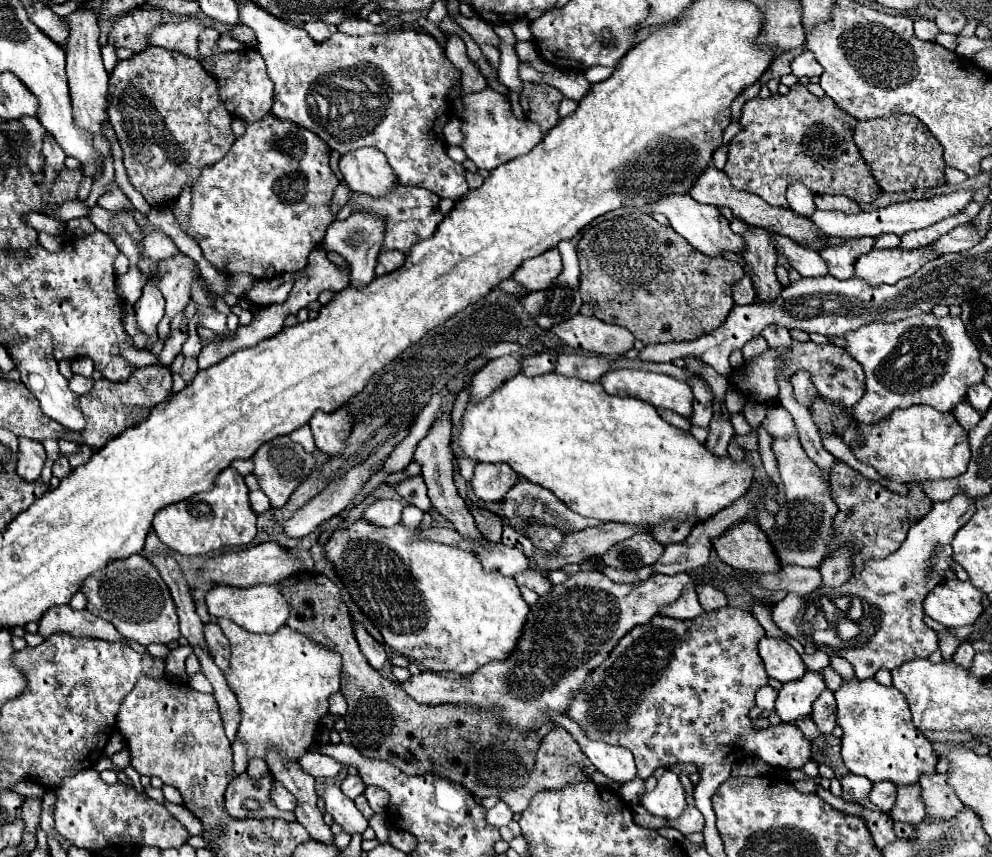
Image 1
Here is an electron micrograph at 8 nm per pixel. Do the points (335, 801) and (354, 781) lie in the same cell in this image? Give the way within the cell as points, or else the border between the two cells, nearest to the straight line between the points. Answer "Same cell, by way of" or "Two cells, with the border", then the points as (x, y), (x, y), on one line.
Two cells, with the border (339, 785), (340, 790), (348, 798), (351, 798), (354, 801)

